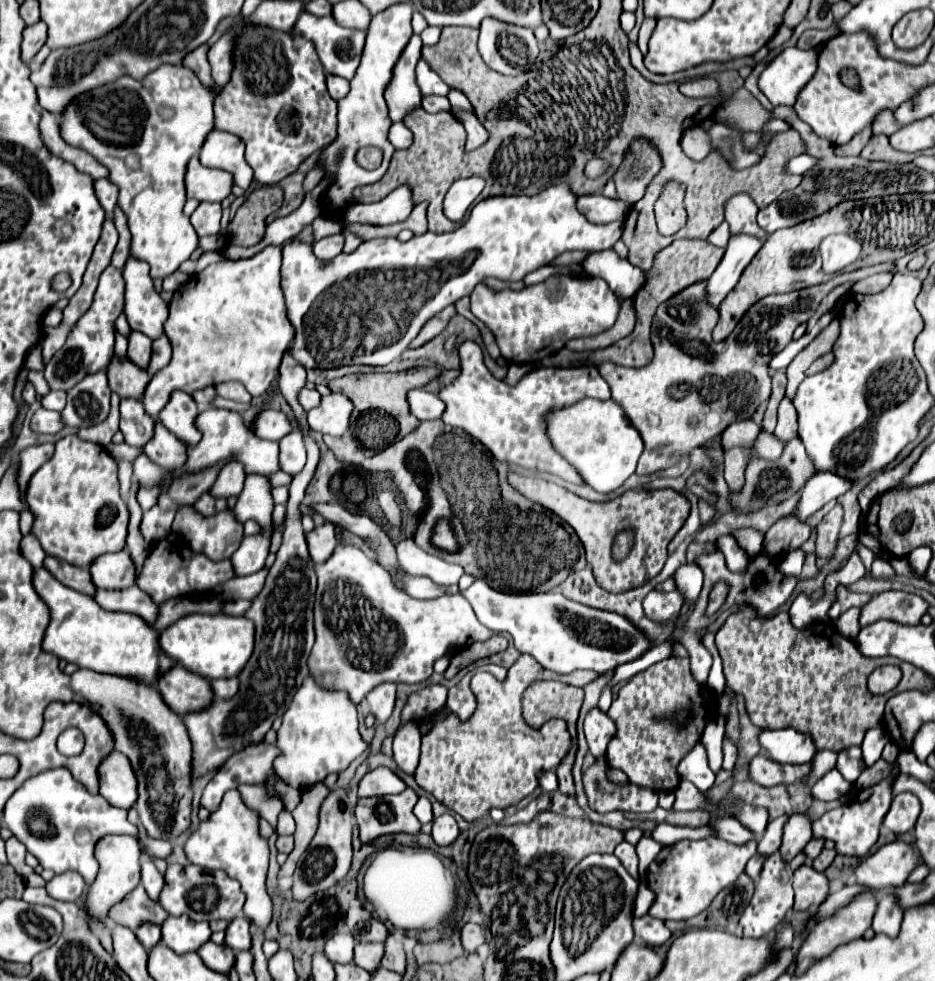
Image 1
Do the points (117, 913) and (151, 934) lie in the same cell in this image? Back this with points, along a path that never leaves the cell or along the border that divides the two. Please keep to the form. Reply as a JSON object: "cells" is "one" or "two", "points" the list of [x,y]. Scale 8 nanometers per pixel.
{"cells":"two","points":[[135,931],[137,930],[137,927],[140,927],[141,923],[145,923],[146,920],[149,923],[156,923],[160,925]]}

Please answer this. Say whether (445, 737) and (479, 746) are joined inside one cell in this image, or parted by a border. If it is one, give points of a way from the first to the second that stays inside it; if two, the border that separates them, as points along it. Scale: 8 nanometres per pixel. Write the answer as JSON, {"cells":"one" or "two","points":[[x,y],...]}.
{"cells":"one","points":[[462,738]]}

